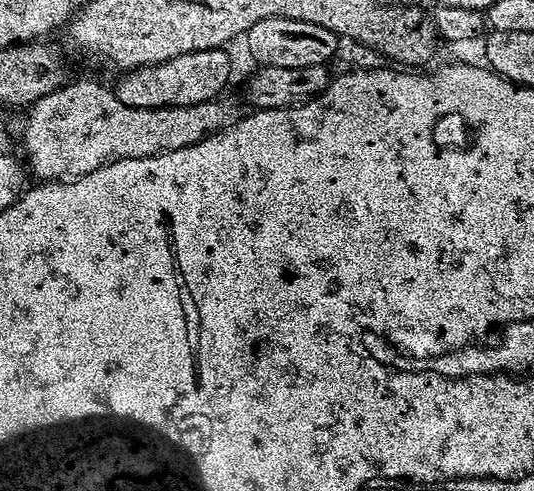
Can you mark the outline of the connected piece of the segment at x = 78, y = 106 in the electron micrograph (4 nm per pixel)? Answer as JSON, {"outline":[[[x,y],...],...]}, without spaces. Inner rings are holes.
{"outline":[[[80,79],[77,83],[68,81],[64,86],[58,88],[56,92],[50,93],[48,96],[42,96],[35,103],[27,108],[28,116],[24,119],[24,151],[22,147],[22,155],[26,160],[26,167],[29,172],[32,171],[40,181],[67,181],[70,179],[78,179],[80,176],[90,173],[94,169],[98,169],[103,163],[110,163],[114,159],[133,159],[134,157],[150,157],[151,155],[160,155],[164,151],[173,151],[180,149],[186,145],[194,145],[198,141],[202,141],[208,135],[220,131],[224,127],[230,126],[241,118],[242,110],[232,99],[224,99],[225,97],[217,97],[210,101],[202,101],[198,105],[186,105],[185,107],[131,107],[130,105],[122,105],[122,101],[118,101],[115,90],[111,86],[103,87],[100,83],[95,83],[92,79]]]}

